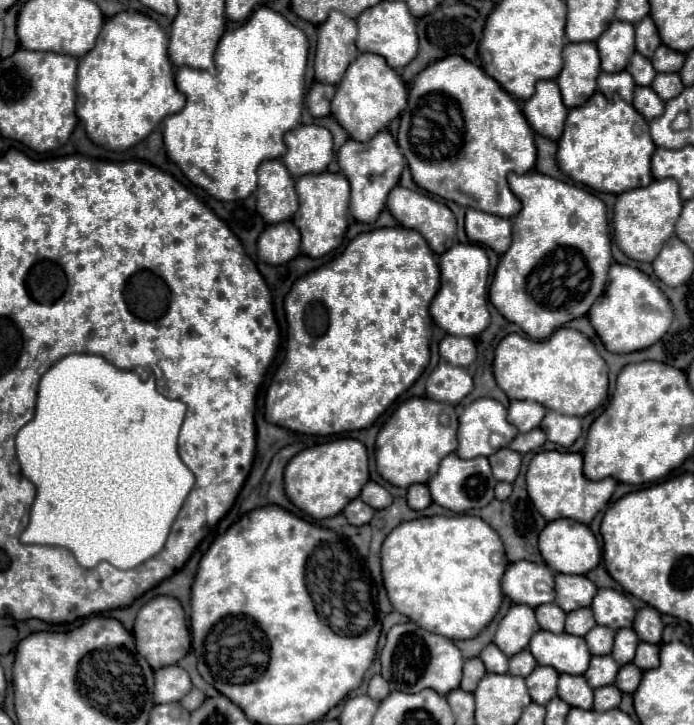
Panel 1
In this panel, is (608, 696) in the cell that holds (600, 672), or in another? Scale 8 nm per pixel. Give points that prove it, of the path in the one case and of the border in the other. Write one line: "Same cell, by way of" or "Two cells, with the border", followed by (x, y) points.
Two cells, with the border (594, 690), (598, 688), (603, 688), (605, 685), (614, 684)

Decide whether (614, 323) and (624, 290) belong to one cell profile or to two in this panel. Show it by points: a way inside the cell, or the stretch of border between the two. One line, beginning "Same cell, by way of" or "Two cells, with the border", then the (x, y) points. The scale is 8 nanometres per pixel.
Same cell, by way of (615, 315)

